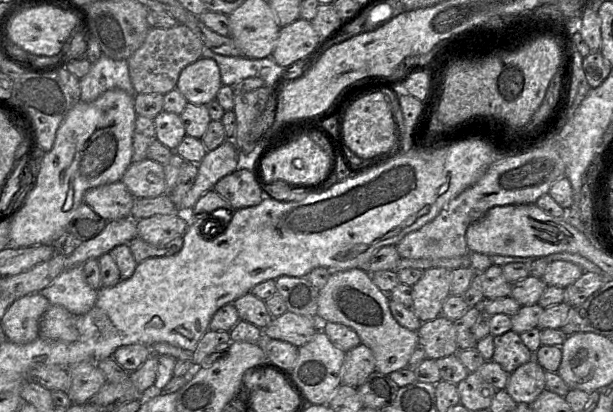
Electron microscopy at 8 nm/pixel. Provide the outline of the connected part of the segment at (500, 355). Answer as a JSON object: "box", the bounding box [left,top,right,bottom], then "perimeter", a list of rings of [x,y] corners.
{"box":[491,330,534,373],"perimeter":[[[510,330],[494,337],[491,361],[498,363],[507,373],[512,373],[532,359],[534,353],[524,345],[519,333]]]}

